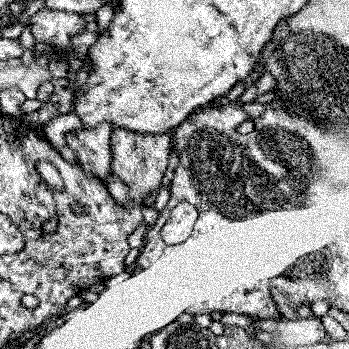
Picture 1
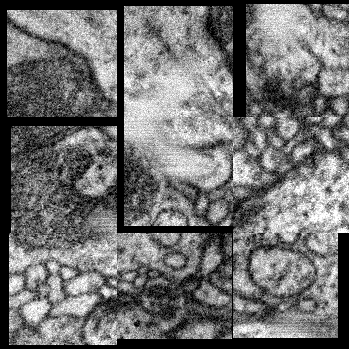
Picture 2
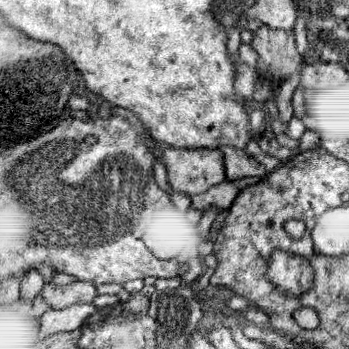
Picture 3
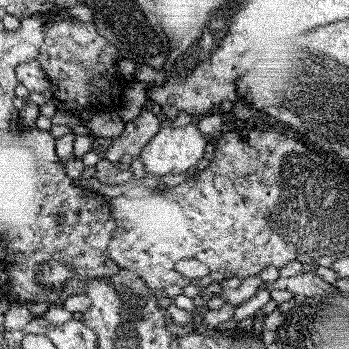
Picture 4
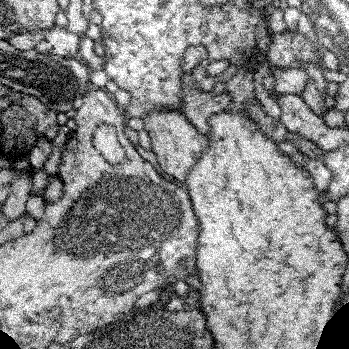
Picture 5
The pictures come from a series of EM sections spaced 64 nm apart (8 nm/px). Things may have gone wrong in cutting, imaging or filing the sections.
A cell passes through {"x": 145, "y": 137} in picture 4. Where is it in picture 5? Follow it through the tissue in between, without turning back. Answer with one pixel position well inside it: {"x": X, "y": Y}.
{"x": 199, "y": 107}

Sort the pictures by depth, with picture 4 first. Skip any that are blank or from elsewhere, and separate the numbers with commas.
4, 2, 3, 1, 5

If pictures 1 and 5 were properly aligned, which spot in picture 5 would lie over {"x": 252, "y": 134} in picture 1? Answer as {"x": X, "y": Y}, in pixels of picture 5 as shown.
{"x": 147, "y": 258}

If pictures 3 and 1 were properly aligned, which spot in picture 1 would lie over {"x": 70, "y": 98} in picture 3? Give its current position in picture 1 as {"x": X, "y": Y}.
{"x": 268, "y": 82}

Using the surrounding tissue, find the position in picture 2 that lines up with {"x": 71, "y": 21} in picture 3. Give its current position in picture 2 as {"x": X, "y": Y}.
{"x": 83, "y": 24}

